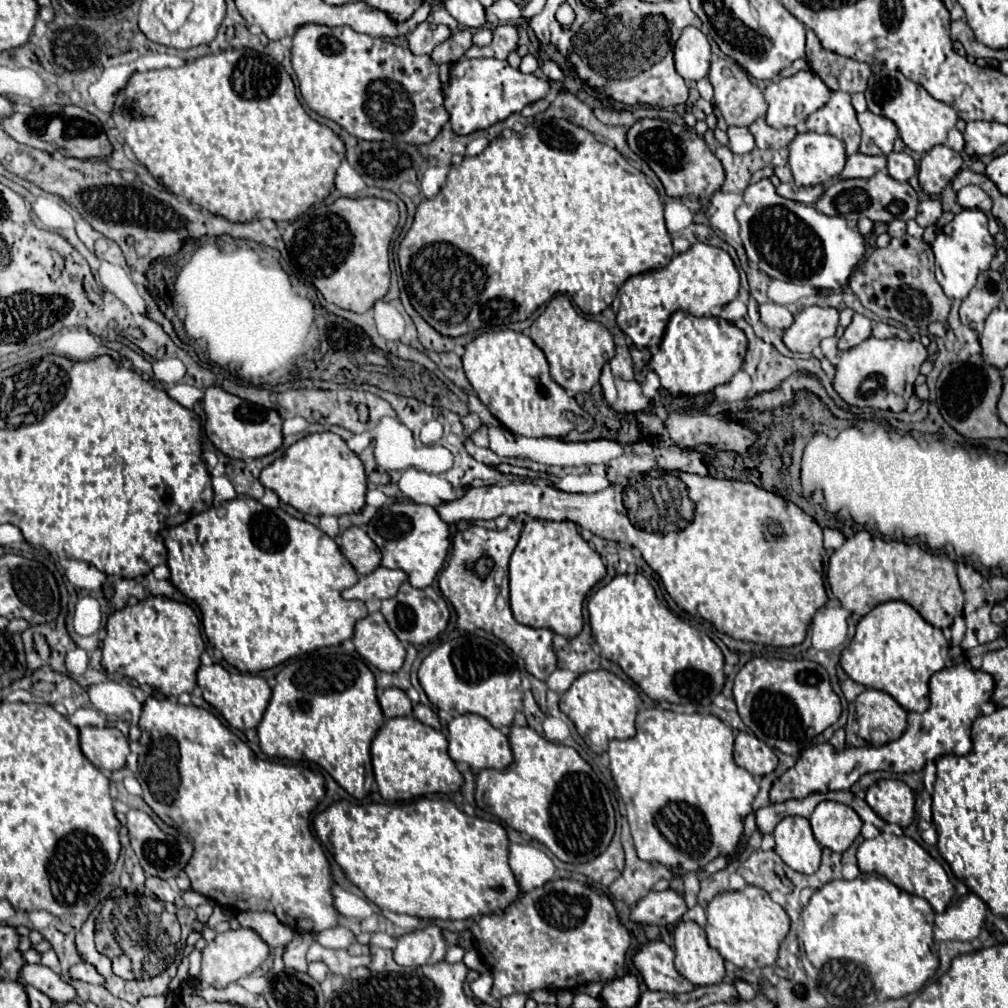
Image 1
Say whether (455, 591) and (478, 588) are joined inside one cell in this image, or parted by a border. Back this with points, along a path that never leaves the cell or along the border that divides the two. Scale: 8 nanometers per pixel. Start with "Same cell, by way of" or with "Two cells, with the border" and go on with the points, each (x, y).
Same cell, by way of (466, 582)

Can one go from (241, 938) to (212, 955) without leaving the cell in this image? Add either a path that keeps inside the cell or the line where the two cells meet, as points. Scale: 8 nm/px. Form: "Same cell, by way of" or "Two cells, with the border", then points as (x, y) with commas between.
Same cell, by way of (226, 950)

